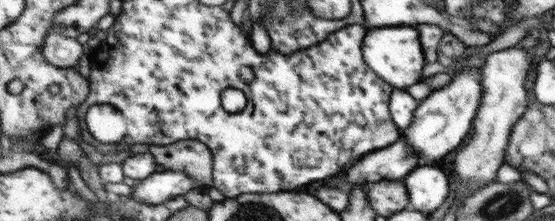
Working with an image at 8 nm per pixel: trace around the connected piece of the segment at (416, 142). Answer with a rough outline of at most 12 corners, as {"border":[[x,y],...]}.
{"border":[[482,67],[434,89],[401,137],[423,161],[466,139],[482,105]]}

